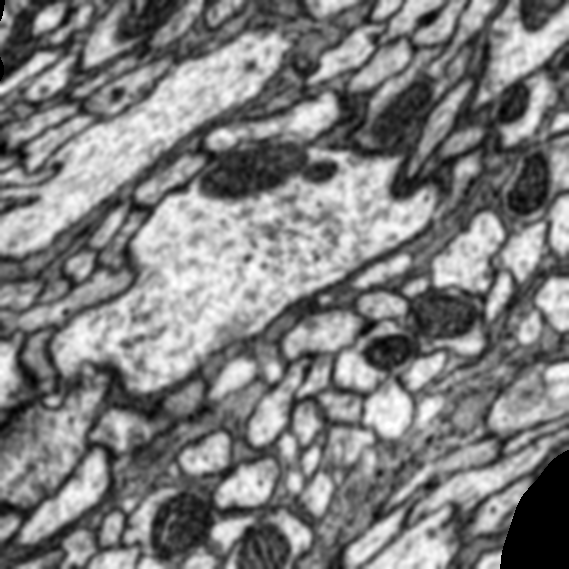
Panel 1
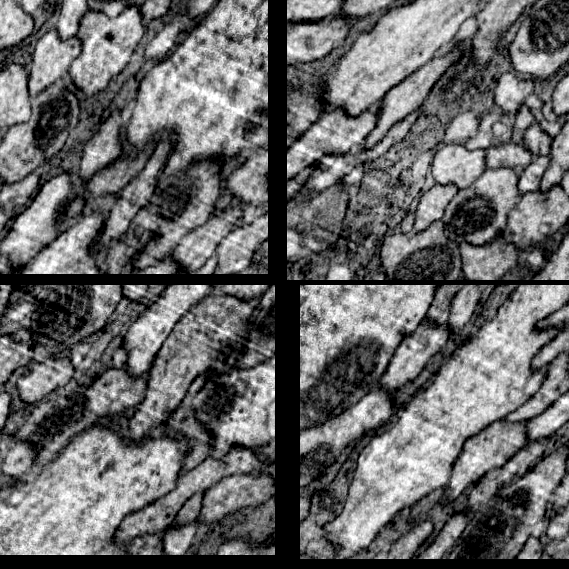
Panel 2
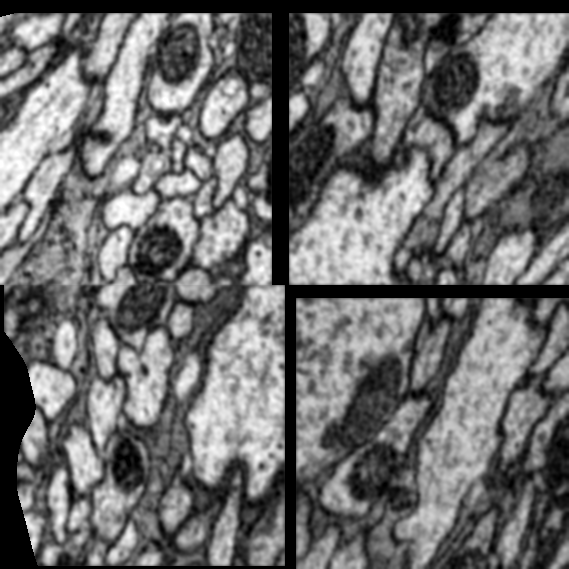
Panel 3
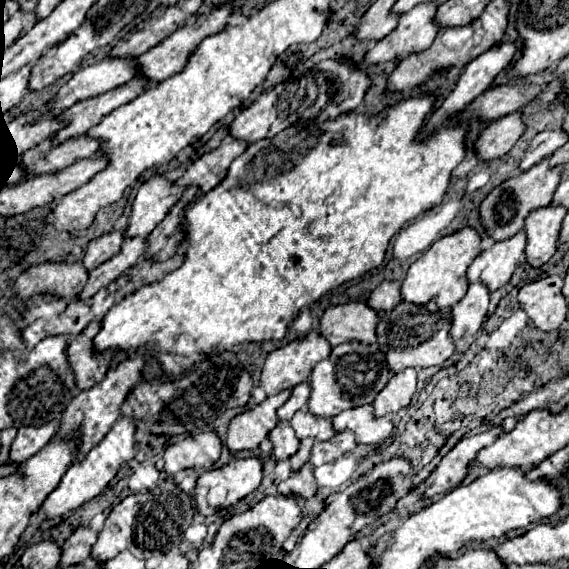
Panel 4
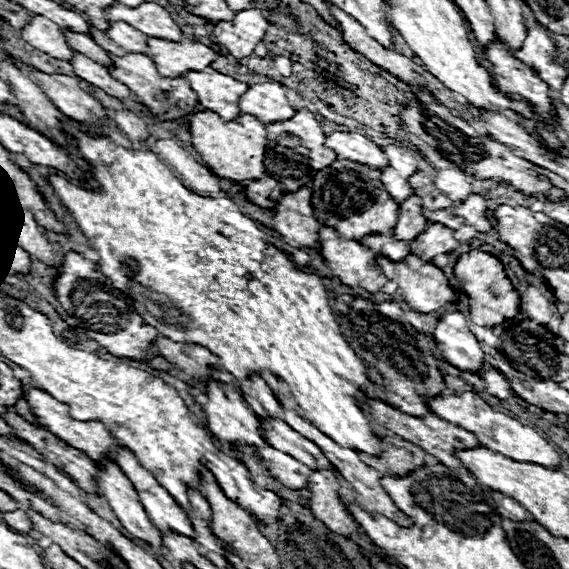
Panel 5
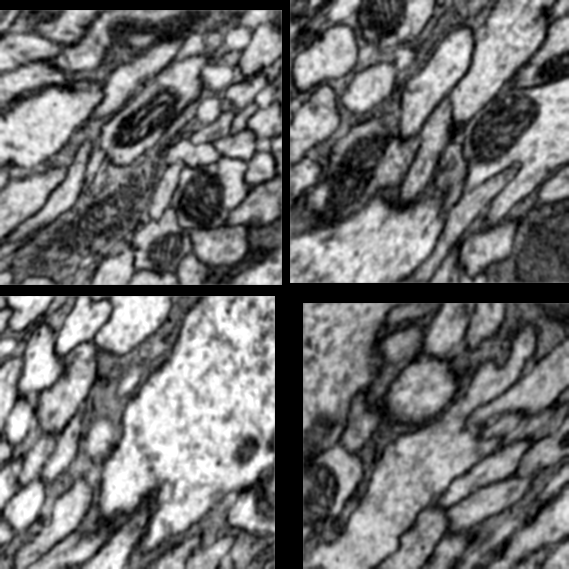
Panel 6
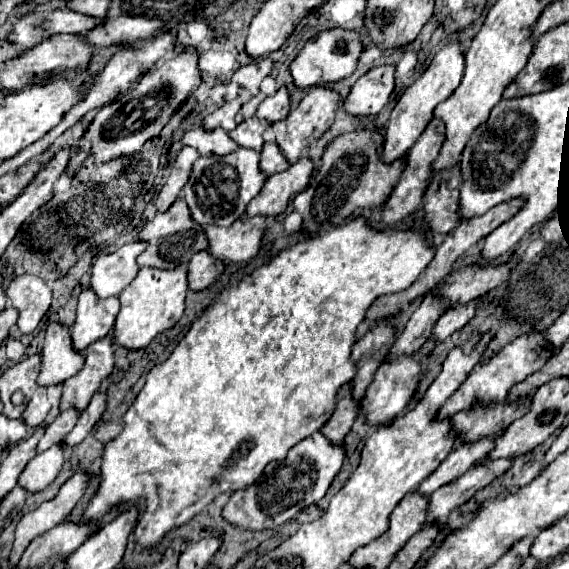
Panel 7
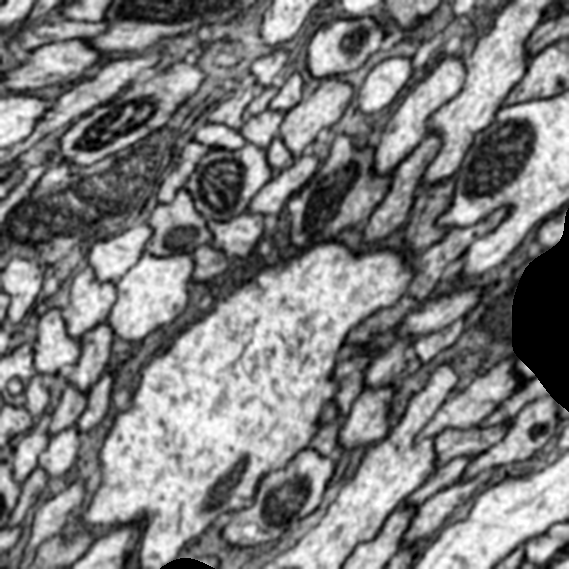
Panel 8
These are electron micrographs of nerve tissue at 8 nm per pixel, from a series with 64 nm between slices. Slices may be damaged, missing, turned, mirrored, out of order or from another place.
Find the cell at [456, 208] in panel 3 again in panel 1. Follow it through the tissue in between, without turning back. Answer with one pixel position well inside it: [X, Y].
[54, 290]

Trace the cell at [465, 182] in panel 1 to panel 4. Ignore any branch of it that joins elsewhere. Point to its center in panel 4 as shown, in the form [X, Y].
[499, 138]

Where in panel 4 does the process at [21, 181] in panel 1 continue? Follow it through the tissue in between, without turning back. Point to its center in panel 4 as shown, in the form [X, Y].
[47, 157]

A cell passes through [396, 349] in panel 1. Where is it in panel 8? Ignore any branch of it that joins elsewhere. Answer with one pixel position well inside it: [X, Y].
[224, 183]

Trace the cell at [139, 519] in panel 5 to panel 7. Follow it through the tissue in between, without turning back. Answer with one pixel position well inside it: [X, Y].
[448, 497]

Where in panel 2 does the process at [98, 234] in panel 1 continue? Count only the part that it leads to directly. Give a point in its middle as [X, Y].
[464, 304]

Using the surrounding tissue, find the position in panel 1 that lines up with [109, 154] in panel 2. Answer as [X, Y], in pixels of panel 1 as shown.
[468, 156]

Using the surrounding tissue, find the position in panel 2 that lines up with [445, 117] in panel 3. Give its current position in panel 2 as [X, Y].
[199, 430]

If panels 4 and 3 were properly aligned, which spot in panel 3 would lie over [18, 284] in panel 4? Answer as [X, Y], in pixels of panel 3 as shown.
[520, 177]

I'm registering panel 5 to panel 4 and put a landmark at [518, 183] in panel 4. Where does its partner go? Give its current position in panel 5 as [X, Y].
[126, 84]

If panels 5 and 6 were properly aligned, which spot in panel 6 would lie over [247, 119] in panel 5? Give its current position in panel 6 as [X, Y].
[110, 300]

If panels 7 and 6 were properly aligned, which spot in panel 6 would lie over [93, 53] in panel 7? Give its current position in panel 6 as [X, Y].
[85, 74]

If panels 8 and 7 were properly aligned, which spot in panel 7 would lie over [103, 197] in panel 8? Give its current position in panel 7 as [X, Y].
[108, 206]

